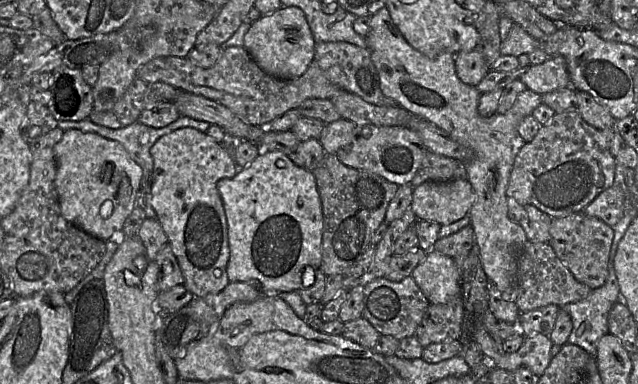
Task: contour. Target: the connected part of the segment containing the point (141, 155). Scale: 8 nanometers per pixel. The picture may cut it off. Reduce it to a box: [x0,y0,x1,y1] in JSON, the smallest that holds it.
[57,115,210,218]

